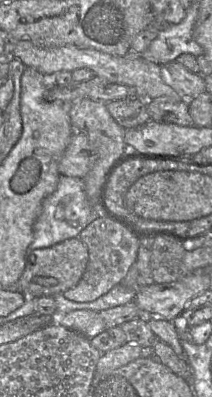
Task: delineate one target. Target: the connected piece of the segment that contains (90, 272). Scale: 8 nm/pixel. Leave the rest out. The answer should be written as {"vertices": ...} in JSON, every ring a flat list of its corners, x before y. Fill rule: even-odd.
{"vertices":[[103,216,88,224,78,238,87,247,88,263,77,285,62,294,74,302,91,302,121,283,136,260,139,239,123,225]]}

